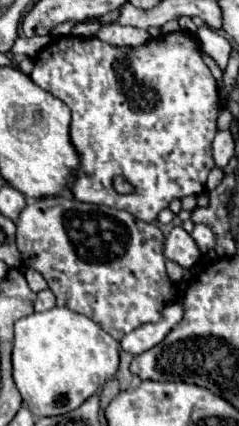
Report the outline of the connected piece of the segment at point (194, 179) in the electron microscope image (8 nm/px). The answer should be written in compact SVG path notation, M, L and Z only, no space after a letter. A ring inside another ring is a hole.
M183 31L159 35L139 49L113 47L97 37L81 39L67 35L53 39L39 51L31 79L71 109L69 135L79 155L79 169L67 187L77 201L129 211L137 219L153 223L159 211L169 207L173 199L205 191L207 175L215 167L211 143L217 133L215 121L221 101L217 81L199 51L197 39L191 33L183 35ZM115 177L127 179L133 185L133 193L117 193L113 187Z

